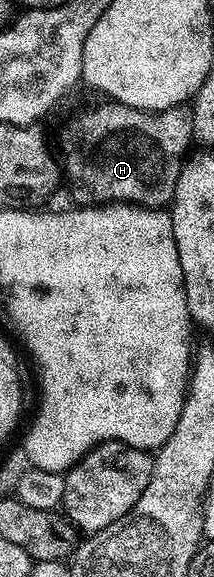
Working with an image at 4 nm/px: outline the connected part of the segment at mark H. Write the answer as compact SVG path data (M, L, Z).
M101 102L105 103L71 116L61 131L59 159L74 204L92 207L128 203L135 207L168 208L181 165L191 151L189 143L194 142L192 106L140 111L122 103Z

